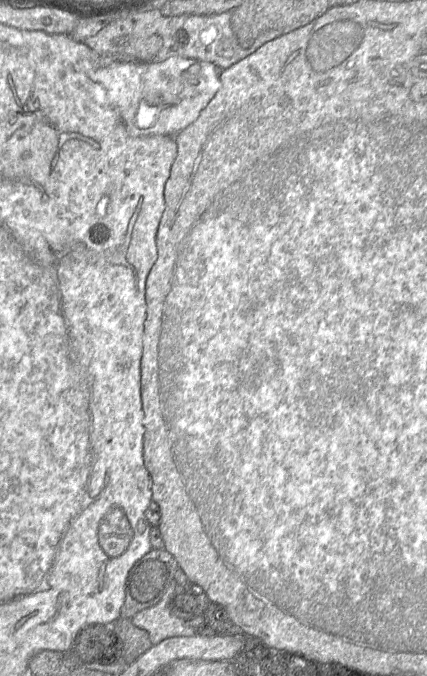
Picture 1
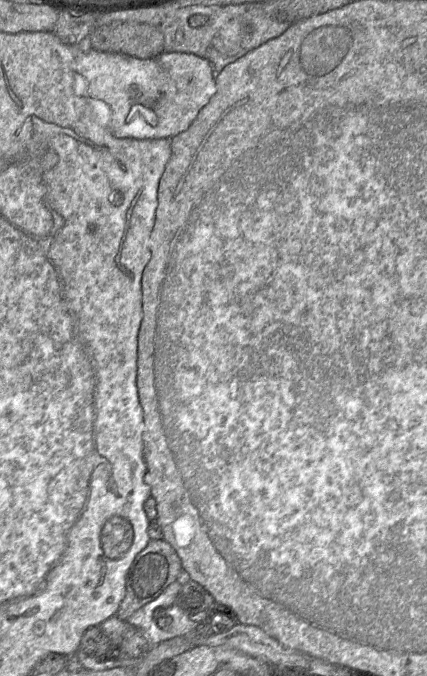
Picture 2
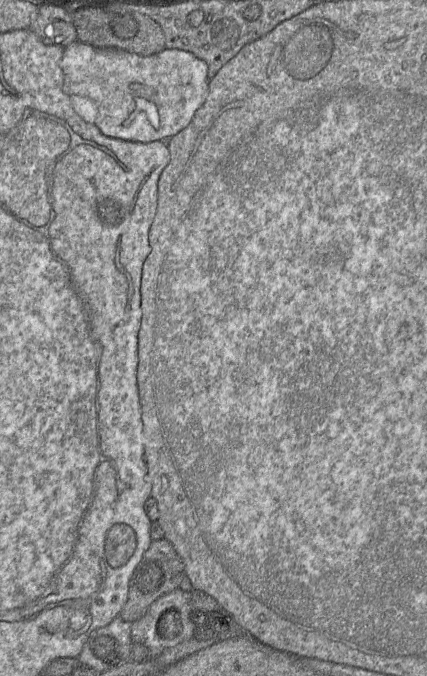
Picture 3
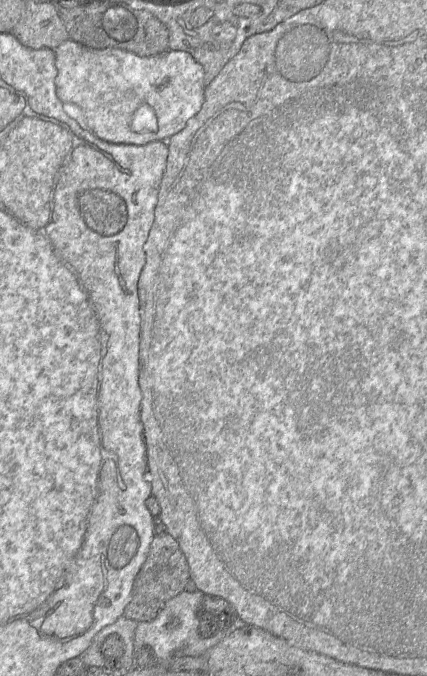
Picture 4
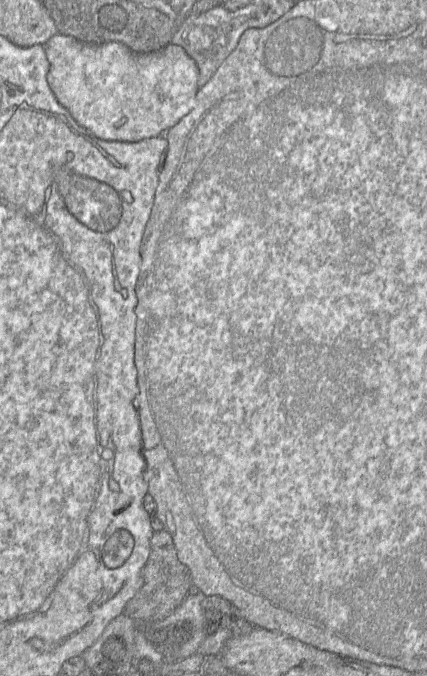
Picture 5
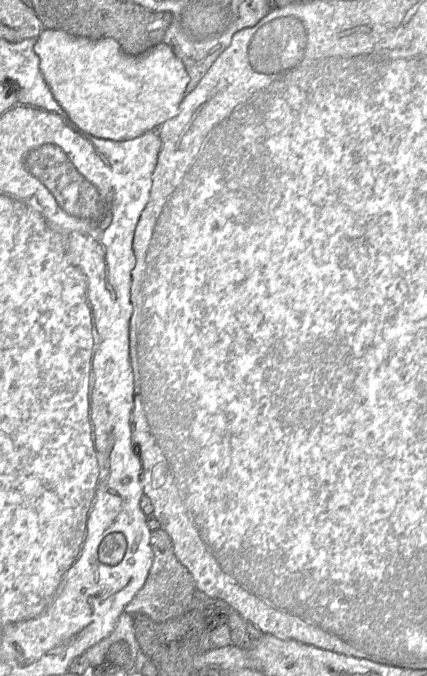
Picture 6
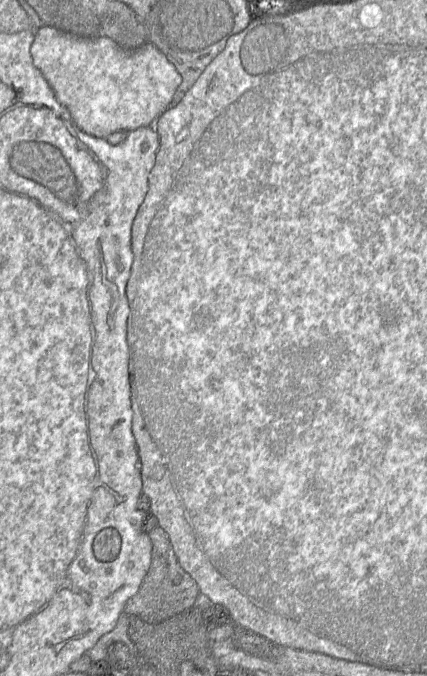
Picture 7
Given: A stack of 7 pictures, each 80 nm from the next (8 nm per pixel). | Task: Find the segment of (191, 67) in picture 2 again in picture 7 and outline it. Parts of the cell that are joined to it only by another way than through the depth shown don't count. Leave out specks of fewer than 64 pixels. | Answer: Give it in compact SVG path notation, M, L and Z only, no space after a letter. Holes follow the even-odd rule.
M42 26L35 30L30 54L34 66L45 77L57 100L69 110L76 125L84 132L100 138L156 123L158 117L169 107L182 81L175 66L151 42L136 50L125 50L108 37L86 38L52 26Z

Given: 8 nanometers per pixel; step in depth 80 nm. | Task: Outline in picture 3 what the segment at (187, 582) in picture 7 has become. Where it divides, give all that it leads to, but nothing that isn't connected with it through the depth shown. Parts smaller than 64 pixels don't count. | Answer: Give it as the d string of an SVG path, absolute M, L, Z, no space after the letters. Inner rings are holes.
M165 538L153 540L132 574L128 599L119 617L130 623L137 621L145 615L155 600L179 588L184 576L184 563L173 545Z

